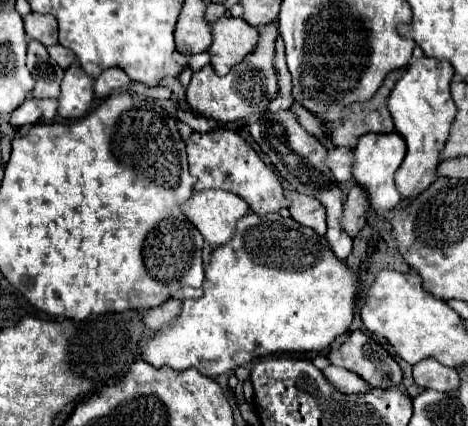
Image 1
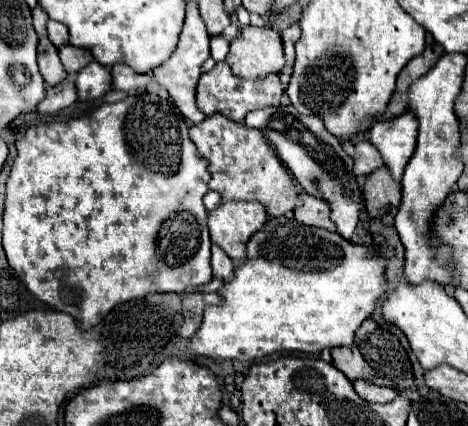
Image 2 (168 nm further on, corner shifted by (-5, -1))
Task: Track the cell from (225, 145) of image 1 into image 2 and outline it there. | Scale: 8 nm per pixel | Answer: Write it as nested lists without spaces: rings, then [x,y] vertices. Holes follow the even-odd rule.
[[[218,113],[208,115],[200,125],[192,125],[190,139],[196,143],[200,155],[208,159],[208,171],[212,173],[210,189],[218,191],[222,199],[258,201],[266,207],[270,217],[280,217],[298,207],[300,199],[292,175],[258,129],[248,129]]]

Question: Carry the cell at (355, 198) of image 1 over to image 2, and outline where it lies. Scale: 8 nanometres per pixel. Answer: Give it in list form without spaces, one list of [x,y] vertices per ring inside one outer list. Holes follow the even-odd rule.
[[[386,167],[376,169],[368,175],[364,185],[364,205],[370,217],[382,217],[390,207],[400,205],[402,185],[394,181],[392,173]]]

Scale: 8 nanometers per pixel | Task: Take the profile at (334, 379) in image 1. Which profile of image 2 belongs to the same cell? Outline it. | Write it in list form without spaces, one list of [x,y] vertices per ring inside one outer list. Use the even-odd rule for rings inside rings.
[[[354,381],[352,385],[354,385],[356,393],[362,399],[370,401],[370,403],[390,403],[390,401],[394,401],[398,397],[398,391],[396,389],[378,387],[378,385],[370,383],[370,381]]]

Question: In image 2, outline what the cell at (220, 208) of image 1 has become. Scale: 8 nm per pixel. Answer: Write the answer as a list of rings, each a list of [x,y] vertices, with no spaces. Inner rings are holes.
[[[222,201],[222,205],[208,215],[212,241],[220,245],[234,263],[244,261],[248,239],[262,229],[266,221],[266,209],[254,201]]]

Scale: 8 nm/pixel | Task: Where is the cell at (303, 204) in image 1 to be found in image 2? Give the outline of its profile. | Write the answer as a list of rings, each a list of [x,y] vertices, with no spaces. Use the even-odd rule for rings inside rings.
[[[306,195],[304,203],[294,209],[294,219],[304,225],[314,225],[314,227],[322,227],[328,231],[336,231],[336,225],[330,219],[330,205],[312,195]]]

